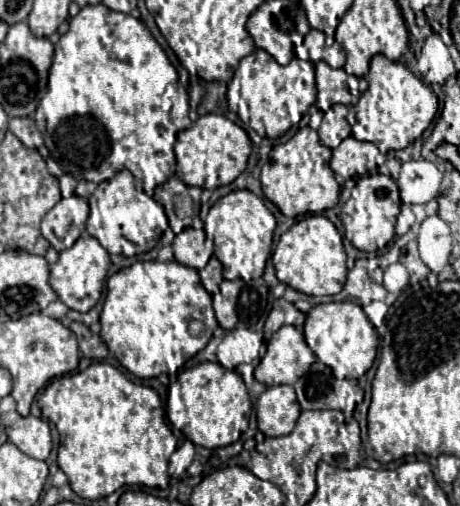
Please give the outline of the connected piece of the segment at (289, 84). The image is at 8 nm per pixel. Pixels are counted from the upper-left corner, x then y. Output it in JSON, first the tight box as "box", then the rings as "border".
{"box":[227,49,315,139],"border":[[[255,49],[239,63],[227,88],[227,102],[238,103],[240,120],[271,139],[281,137],[289,127],[299,123],[303,113],[315,101],[315,95],[313,63],[294,57],[289,65],[279,65],[263,49]]]}

